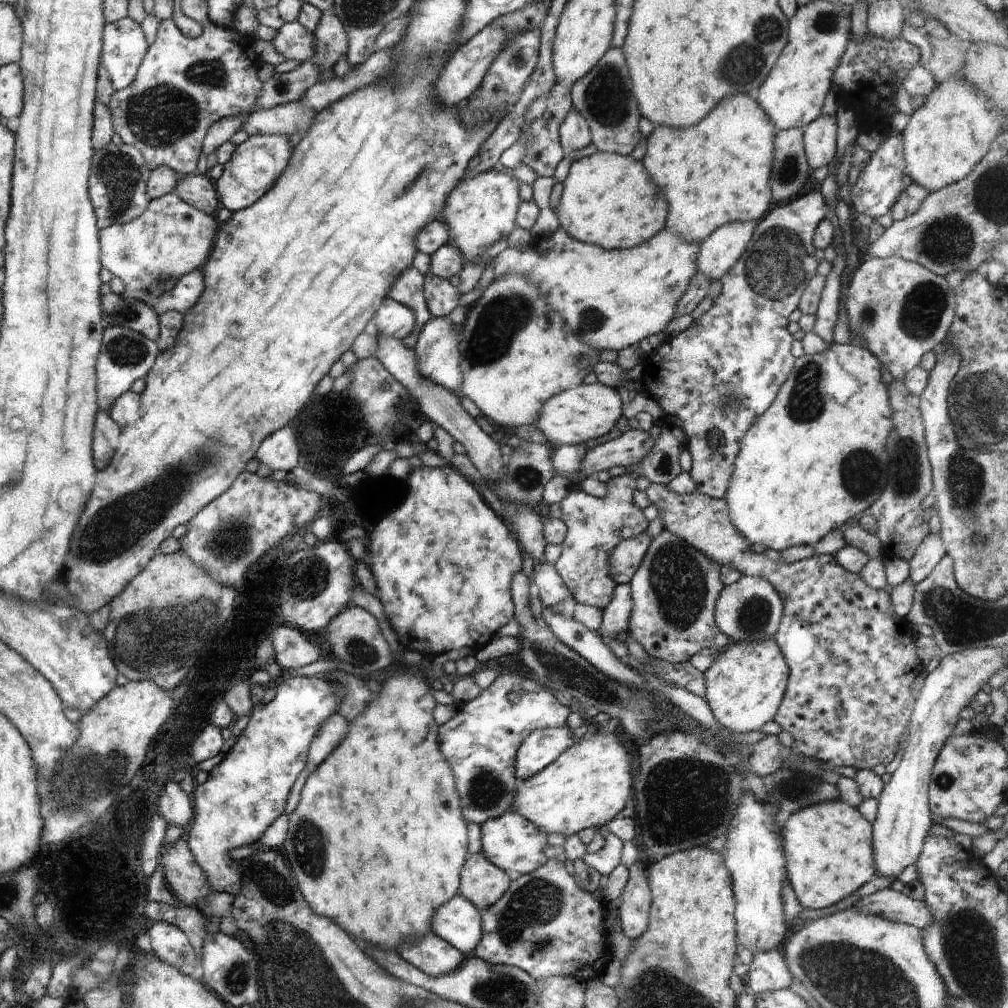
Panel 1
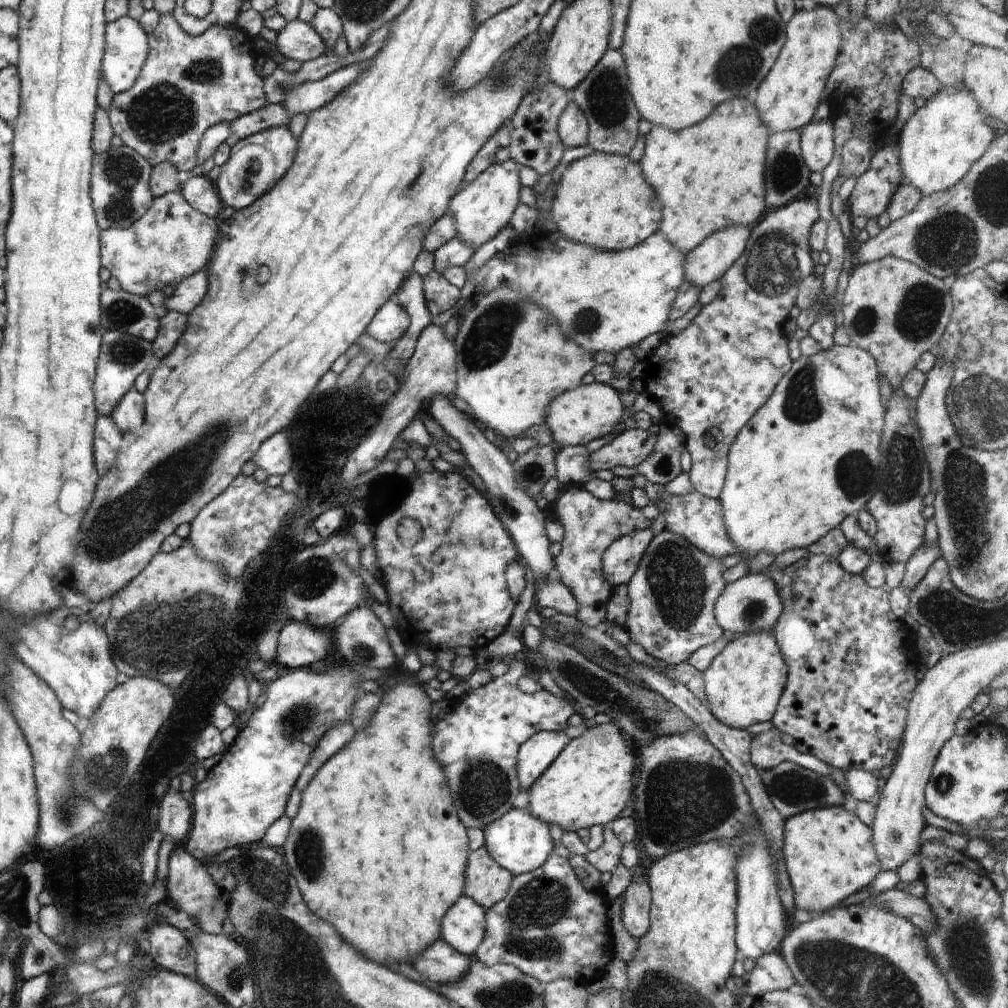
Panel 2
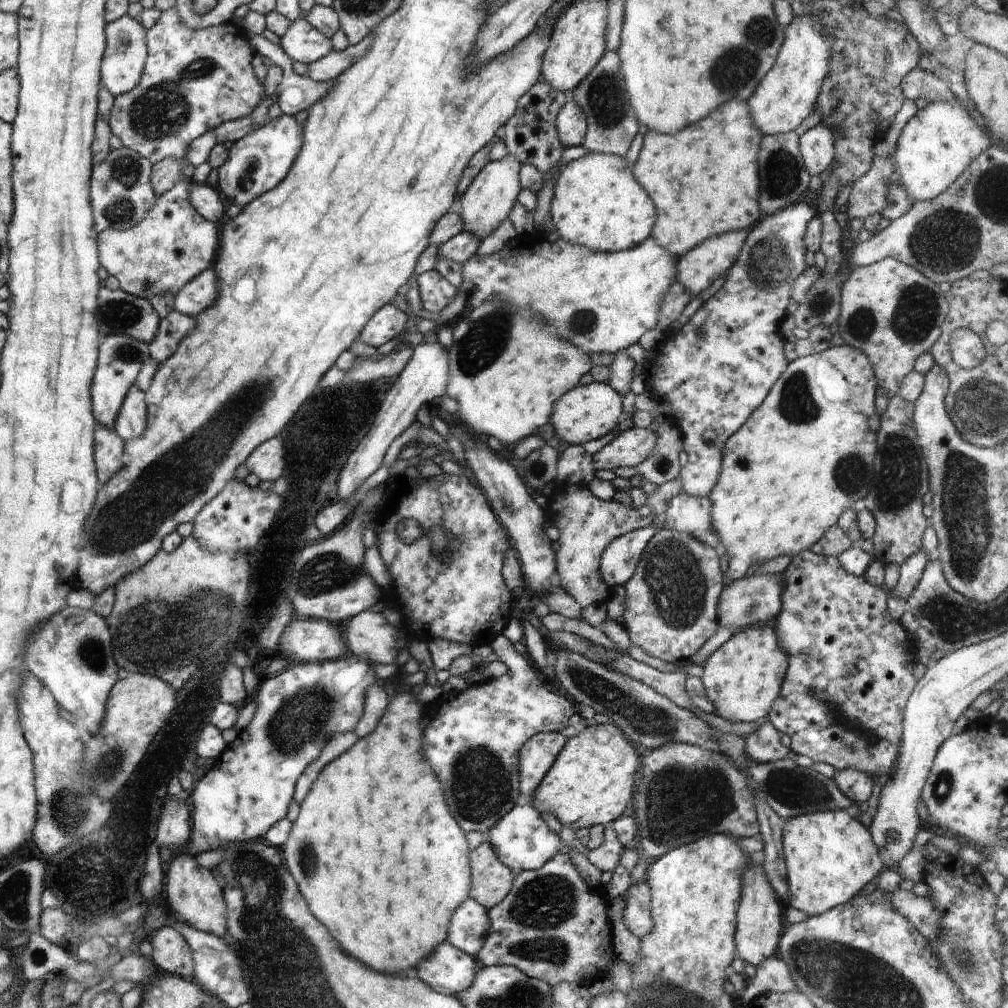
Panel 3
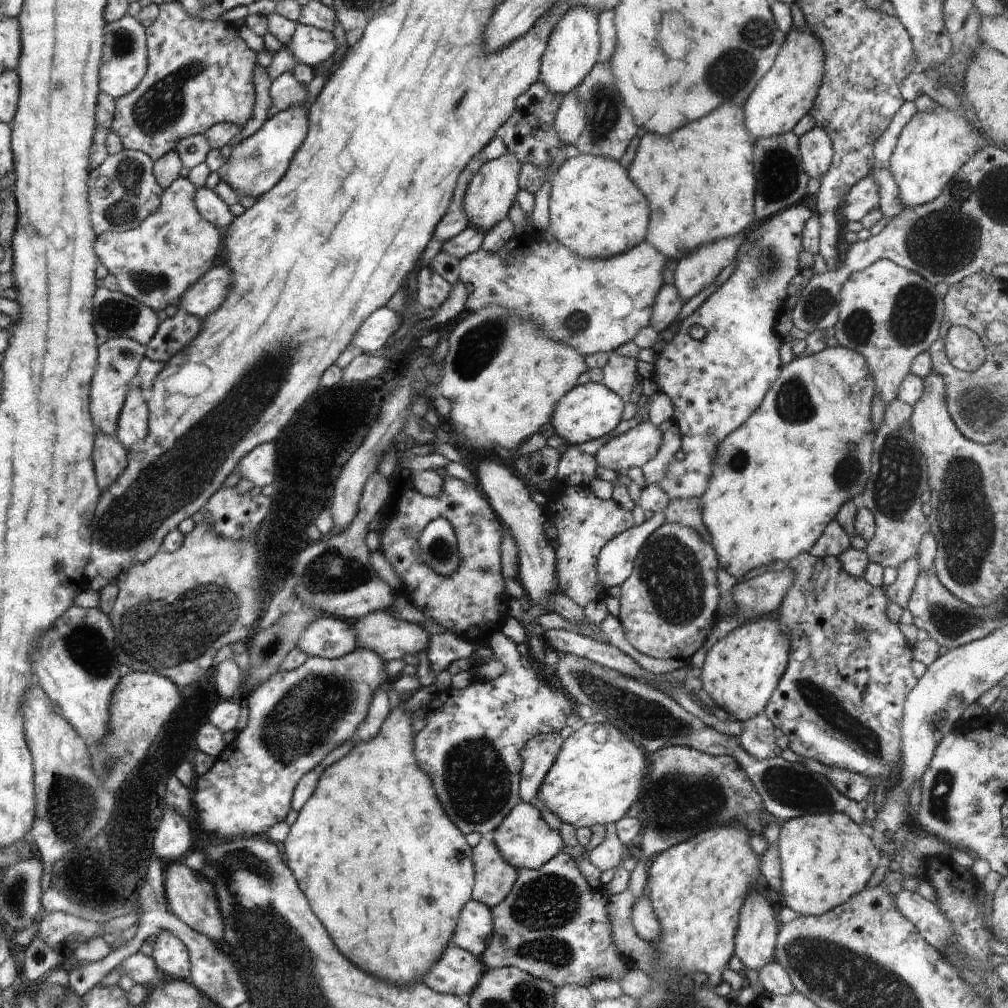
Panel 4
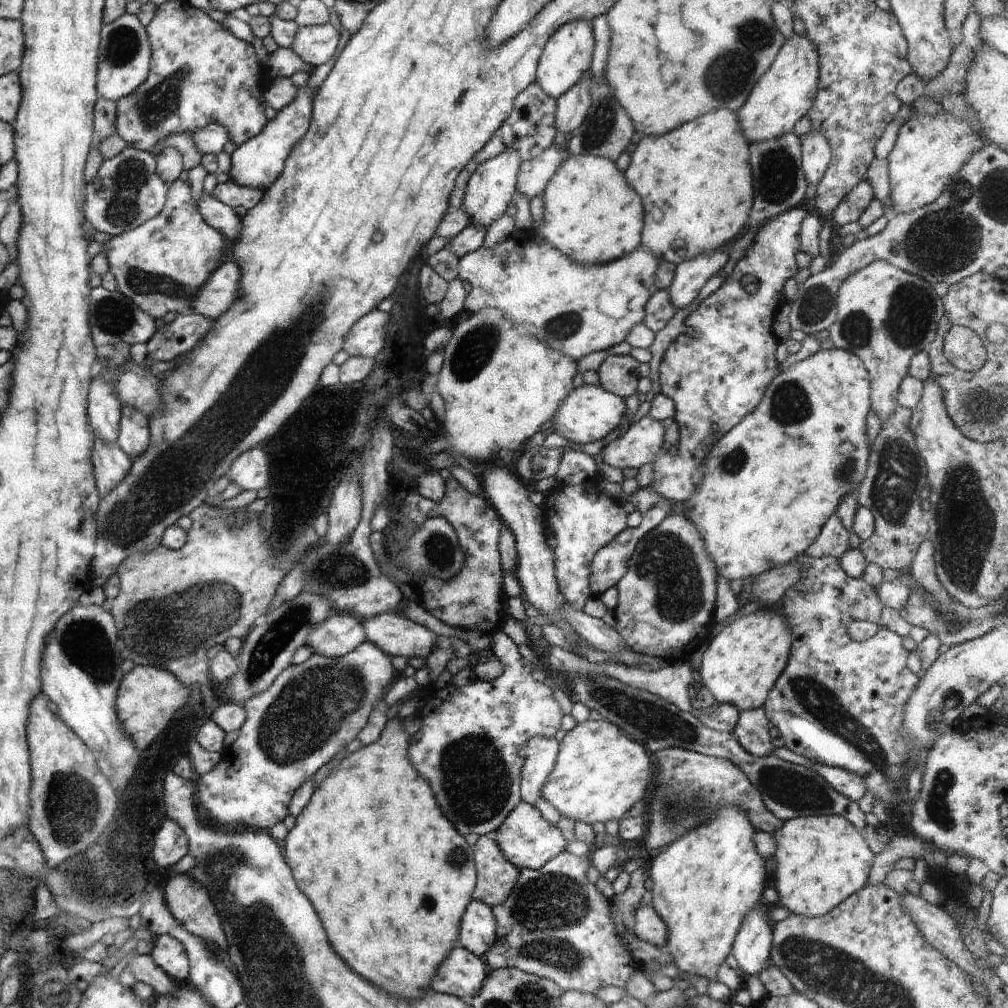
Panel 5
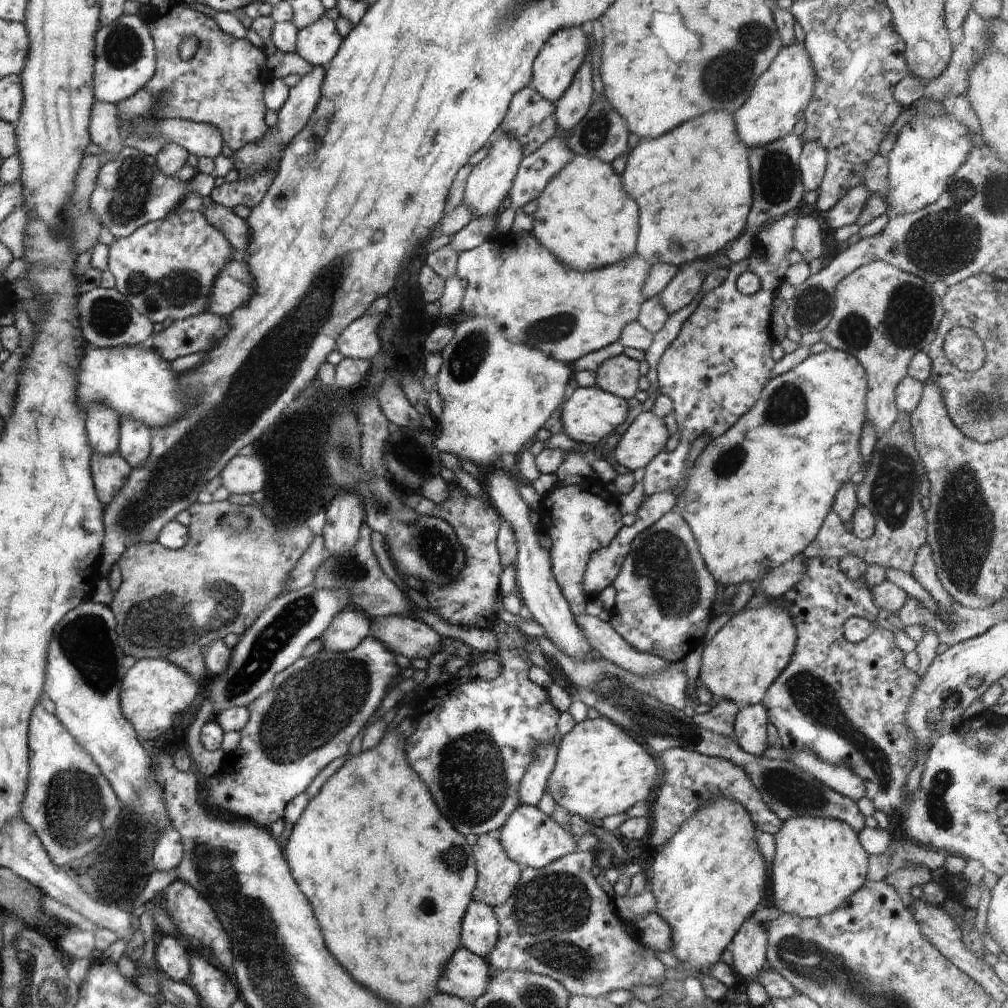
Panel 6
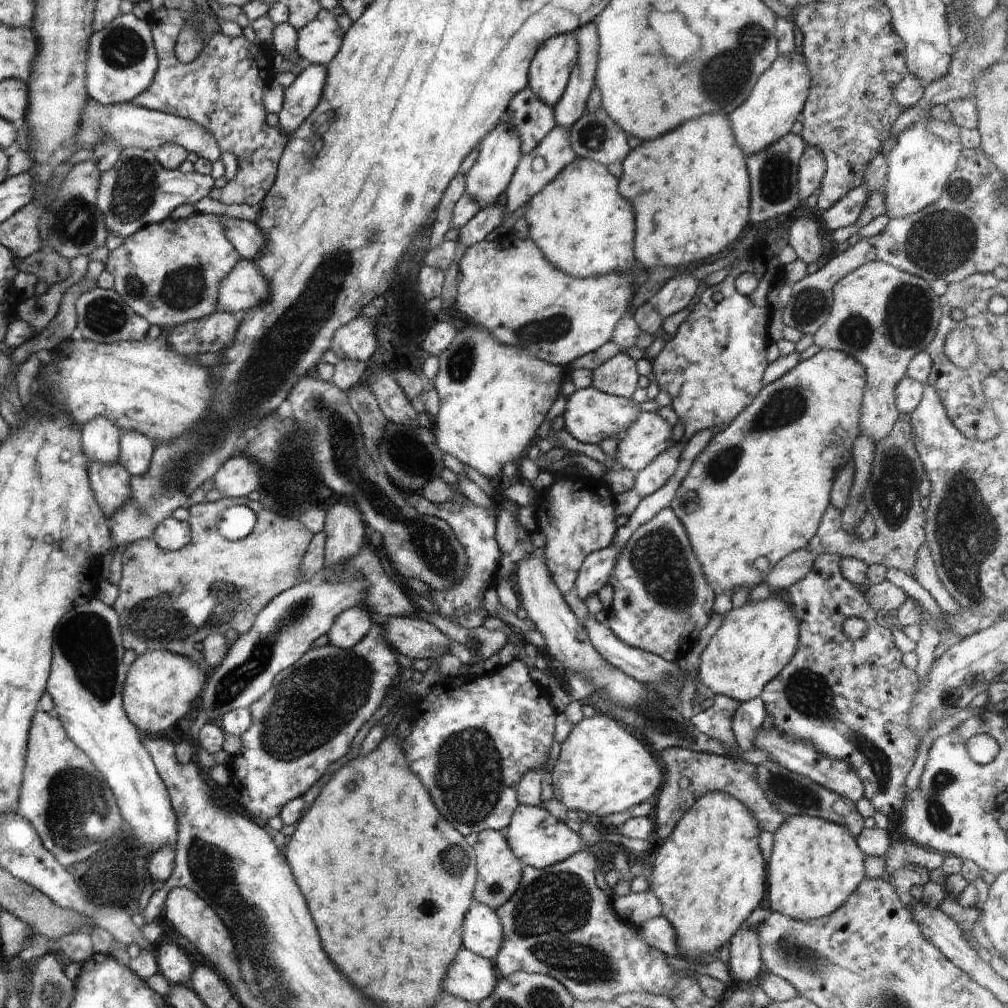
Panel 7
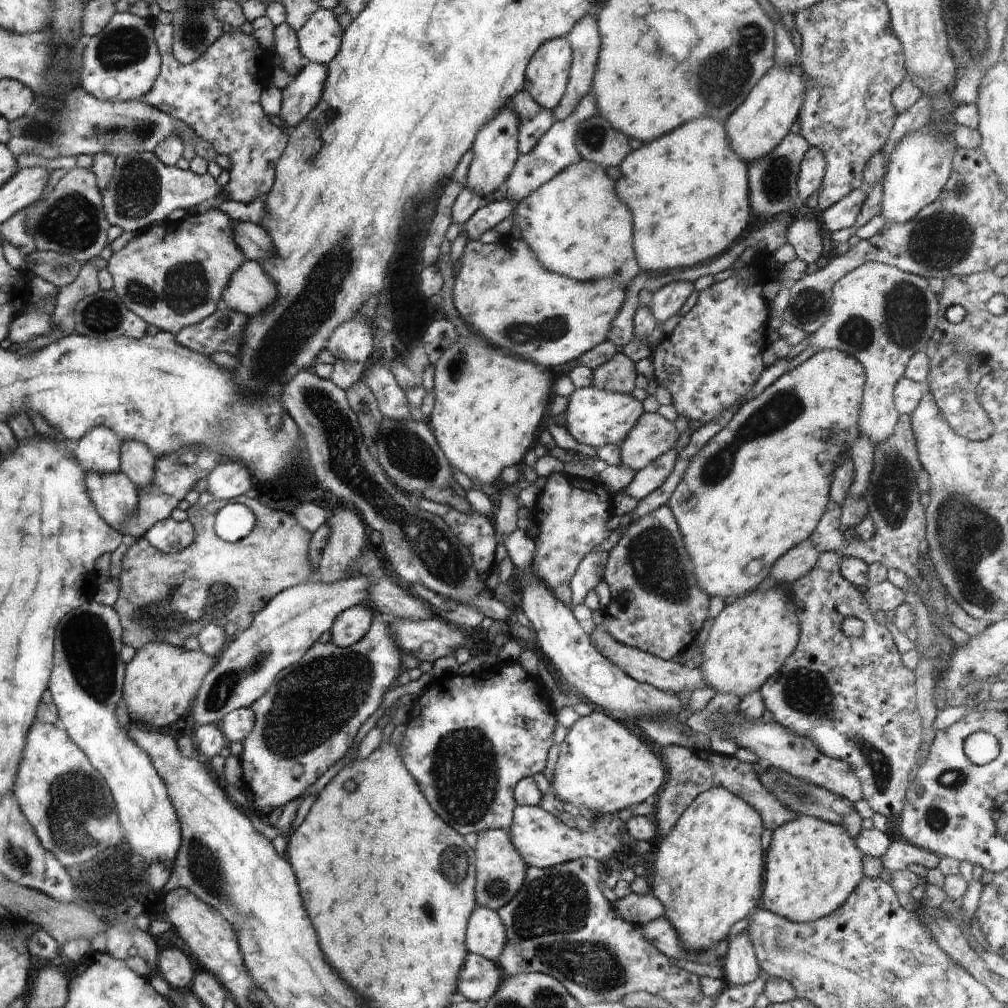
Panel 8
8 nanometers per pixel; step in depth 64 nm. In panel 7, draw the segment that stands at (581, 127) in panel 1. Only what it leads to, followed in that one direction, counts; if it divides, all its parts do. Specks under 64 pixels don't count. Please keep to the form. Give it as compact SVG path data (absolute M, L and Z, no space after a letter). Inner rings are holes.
M589 22L574 31L578 42L578 60L572 68L562 98L553 106L555 121L564 128L582 118L586 112L586 100L594 88L597 69L599 36L595 22Z

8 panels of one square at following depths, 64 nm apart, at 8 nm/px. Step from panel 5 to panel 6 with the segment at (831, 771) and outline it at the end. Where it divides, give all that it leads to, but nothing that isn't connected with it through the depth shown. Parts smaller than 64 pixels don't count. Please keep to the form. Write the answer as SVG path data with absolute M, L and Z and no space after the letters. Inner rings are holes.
M787 750L786 754L788 754L787 760L792 762L796 768L818 778L834 792L851 798L856 803L865 796L866 788L863 780L846 764L822 762L810 750Z

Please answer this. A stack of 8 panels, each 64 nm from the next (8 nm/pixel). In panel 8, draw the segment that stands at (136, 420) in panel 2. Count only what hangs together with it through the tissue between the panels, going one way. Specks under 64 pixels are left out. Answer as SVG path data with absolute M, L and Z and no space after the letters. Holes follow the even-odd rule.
M140 440L121 442L120 470L132 480L138 488L146 488L154 482L155 456L146 444Z

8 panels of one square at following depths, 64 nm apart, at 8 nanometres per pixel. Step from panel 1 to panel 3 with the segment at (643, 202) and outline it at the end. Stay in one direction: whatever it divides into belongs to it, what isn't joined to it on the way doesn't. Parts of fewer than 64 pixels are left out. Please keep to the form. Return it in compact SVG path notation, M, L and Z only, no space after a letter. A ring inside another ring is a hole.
M587 153L579 159L570 161L561 169L560 174L557 173L556 175L558 176L558 180L556 180L556 185L554 185L554 198L552 198L551 204L551 229L556 230L562 237L562 240L570 242L570 244L586 246L586 248L594 252L614 253L620 252L620 250L634 248L634 246L638 246L643 240L651 236L654 222L656 222L656 208L654 208L652 198L646 194L646 190L644 190L644 188L640 186L640 182L634 178L634 174L632 174L633 166L628 164L626 158L602 153Z

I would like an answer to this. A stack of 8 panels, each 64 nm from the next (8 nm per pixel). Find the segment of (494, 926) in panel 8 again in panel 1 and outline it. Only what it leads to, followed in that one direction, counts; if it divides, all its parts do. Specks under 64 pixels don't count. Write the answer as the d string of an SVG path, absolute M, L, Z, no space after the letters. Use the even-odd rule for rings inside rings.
M456 894L434 912L430 930L468 956L482 938L482 918L472 902Z

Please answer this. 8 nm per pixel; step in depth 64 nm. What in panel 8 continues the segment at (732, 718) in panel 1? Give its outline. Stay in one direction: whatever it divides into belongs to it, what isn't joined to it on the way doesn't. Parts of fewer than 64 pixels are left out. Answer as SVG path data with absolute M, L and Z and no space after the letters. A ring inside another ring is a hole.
M774 585L770 590L751 591L714 618L708 638L702 650L700 672L708 687L716 692L727 692L744 698L758 692L764 682L780 670L784 660L792 656L799 641L799 620L795 614L795 602Z

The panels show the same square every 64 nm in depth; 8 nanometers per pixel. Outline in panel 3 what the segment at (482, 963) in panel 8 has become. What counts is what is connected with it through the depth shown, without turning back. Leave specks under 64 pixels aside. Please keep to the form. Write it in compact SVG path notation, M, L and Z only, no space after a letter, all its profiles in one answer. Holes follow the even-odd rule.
M444 941L420 962L417 974L430 988L456 995L470 988L479 965L475 957Z

